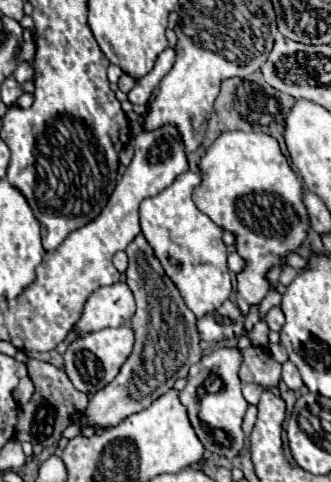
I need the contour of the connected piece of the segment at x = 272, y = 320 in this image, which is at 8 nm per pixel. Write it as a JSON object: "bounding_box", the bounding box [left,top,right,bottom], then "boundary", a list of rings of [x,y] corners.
{"bounding_box":[265,308,285,332],"boundary":[[[271,308],[269,314],[267,314],[267,320],[265,320],[265,322],[267,322],[267,326],[269,326],[271,330],[279,332],[281,326],[283,326],[283,322],[285,322],[285,316],[283,316],[281,308]]]}

